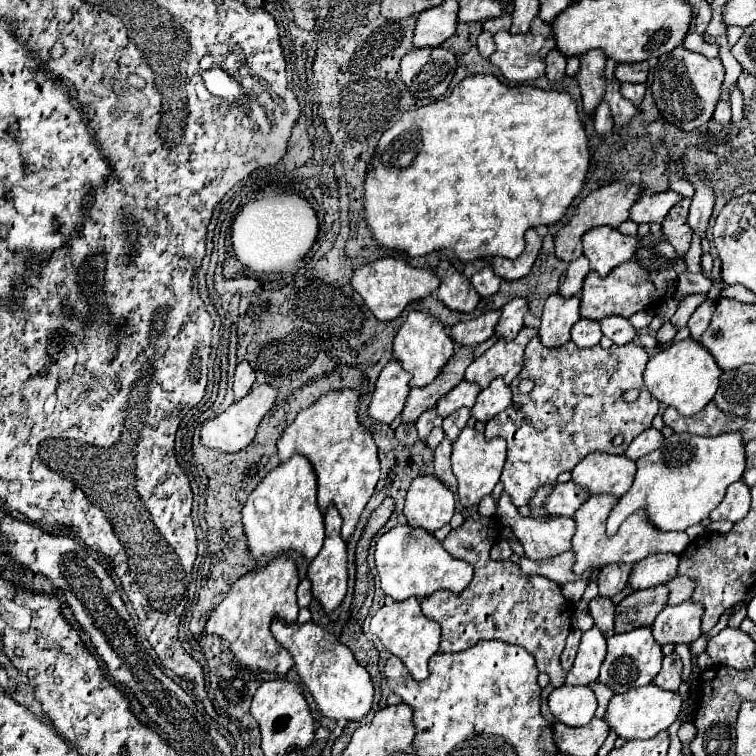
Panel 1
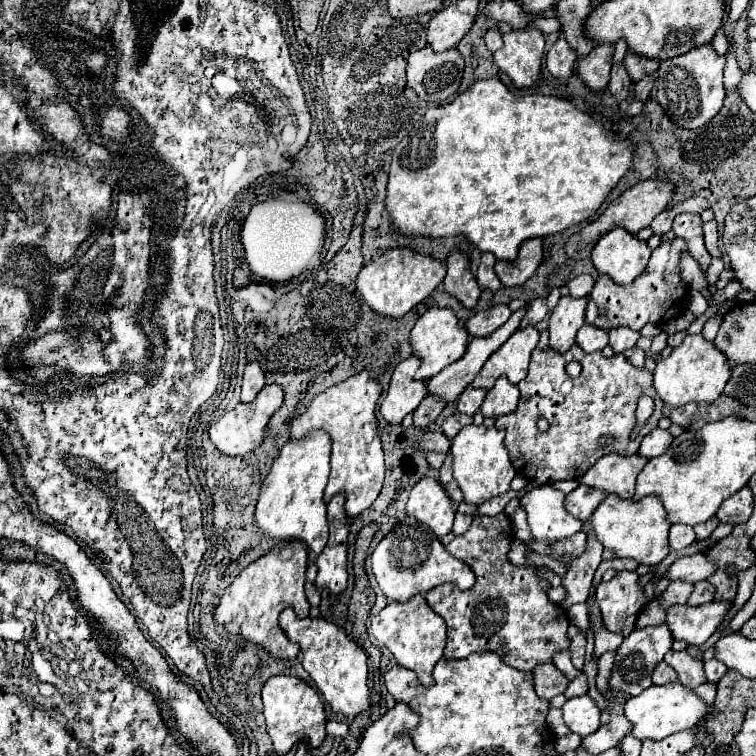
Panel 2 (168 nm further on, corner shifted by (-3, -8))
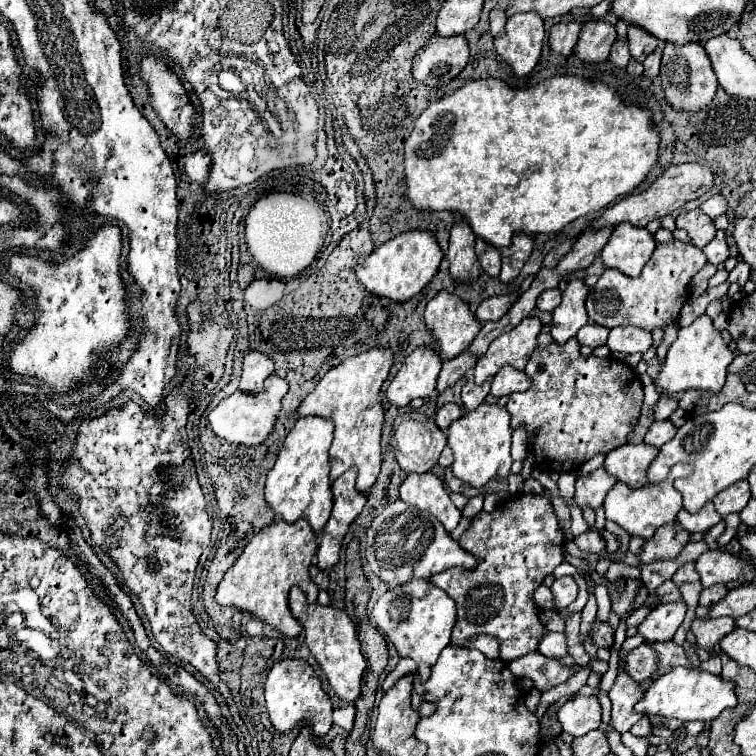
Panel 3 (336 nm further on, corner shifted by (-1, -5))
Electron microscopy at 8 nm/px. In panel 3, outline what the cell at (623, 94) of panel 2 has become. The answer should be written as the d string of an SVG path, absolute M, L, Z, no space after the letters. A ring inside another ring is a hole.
M621 40L621 42L615 42L613 48L611 48L611 56L609 56L609 62L621 70L625 70L627 62L631 60L631 54L629 54L629 46L627 46L627 40Z

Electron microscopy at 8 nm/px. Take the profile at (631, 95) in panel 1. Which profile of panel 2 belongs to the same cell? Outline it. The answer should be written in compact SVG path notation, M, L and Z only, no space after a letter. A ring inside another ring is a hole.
M645 75L641 81L635 83L635 95L637 95L641 101L647 101L647 97L649 97L649 93L651 93L651 89L653 89L653 81L655 81L653 75Z

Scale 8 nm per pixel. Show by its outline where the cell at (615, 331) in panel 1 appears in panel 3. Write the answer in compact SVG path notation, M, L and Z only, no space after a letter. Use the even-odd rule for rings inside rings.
M617 326L609 332L609 340L607 340L611 352L623 352L623 354L647 352L651 344L653 344L651 334L635 326Z

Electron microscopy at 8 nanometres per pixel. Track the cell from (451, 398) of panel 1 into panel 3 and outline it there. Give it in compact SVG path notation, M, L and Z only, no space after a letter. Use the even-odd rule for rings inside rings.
M491 380L483 382L481 386L477 386L475 382L467 382L467 384L463 386L463 392L461 392L463 408L465 408L467 412L475 410L475 408L485 400L485 396L489 394L489 388L491 388Z

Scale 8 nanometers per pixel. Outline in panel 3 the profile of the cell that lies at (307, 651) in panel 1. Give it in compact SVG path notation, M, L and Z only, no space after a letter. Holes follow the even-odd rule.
M297 586L289 592L289 610L303 624L305 644L309 646L309 652L313 654L321 670L325 672L331 690L341 700L355 702L361 694L361 678L363 678L363 672L367 670L367 662L361 654L361 646L355 636L355 624L351 622L351 618L343 610L337 612L329 606L307 604L305 594Z

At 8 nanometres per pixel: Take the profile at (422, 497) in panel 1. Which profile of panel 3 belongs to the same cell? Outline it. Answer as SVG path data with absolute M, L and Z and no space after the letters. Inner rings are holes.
M431 472L409 474L403 480L399 494L403 502L431 512L445 526L447 532L451 532L461 520L461 512L451 502L443 480Z

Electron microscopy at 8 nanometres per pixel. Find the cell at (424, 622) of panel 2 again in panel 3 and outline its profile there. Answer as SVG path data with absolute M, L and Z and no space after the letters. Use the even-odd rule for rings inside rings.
M411 580L403 586L389 588L373 606L373 622L377 630L395 644L401 658L411 658L419 666L421 680L429 680L431 666L437 662L441 650L449 644L455 626L455 602L427 580Z

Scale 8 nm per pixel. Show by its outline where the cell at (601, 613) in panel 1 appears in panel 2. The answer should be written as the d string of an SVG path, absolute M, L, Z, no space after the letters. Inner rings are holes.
M619 571L611 581L601 581L595 589L595 599L605 627L623 637L635 629L637 615L649 601L635 571Z

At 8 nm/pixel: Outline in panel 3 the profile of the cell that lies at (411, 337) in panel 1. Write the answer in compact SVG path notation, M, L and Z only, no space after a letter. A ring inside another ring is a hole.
M439 292L429 300L425 308L425 326L435 338L437 354L445 360L465 352L471 338L481 330L469 306L449 292Z

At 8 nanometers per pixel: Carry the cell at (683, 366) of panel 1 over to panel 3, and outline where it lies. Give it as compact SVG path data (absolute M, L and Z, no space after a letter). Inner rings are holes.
M699 316L691 326L679 328L677 340L669 346L667 358L659 370L659 376L655 384L663 388L667 394L677 394L685 390L709 390L717 394L727 376L727 366L733 362L735 354L729 350L729 346L723 342L721 332L713 326L713 322L707 316Z

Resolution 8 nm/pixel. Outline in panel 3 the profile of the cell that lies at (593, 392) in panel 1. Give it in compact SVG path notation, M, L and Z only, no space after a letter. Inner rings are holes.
M545 324L525 374L531 378L531 388L511 394L505 410L511 414L511 430L519 426L527 430L535 468L559 474L577 472L593 456L627 444L627 434L635 428L643 406L643 386L629 364L611 356L581 356L575 350L575 338L563 346L555 344Z

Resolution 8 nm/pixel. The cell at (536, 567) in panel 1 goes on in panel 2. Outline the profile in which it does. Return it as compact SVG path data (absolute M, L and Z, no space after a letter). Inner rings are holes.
M583 523L583 531L587 533L587 549L581 557L577 557L573 563L569 563L569 571L563 577L563 587L567 591L567 605L585 603L591 591L593 573L601 563L603 545L595 541L595 533L591 533L591 523Z

